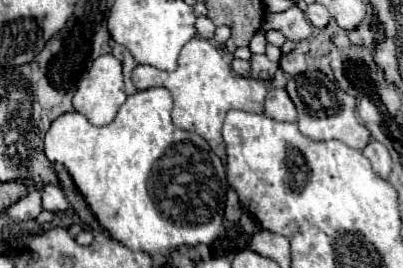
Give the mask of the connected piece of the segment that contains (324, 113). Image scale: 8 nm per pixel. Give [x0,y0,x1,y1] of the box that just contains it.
[285,70,371,150]

